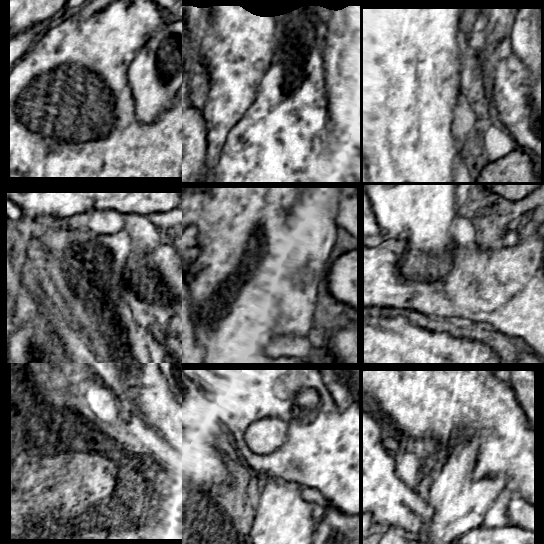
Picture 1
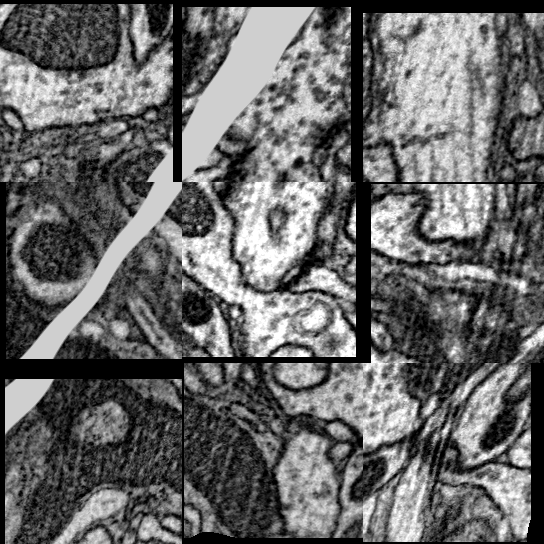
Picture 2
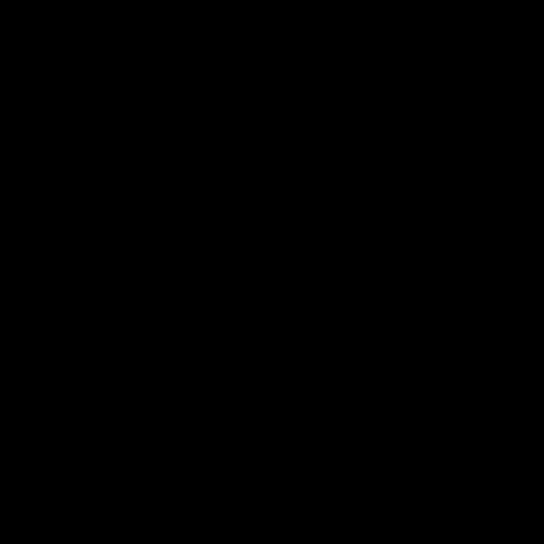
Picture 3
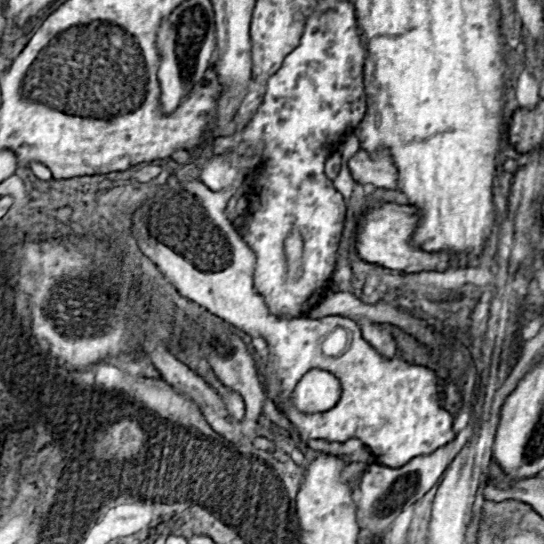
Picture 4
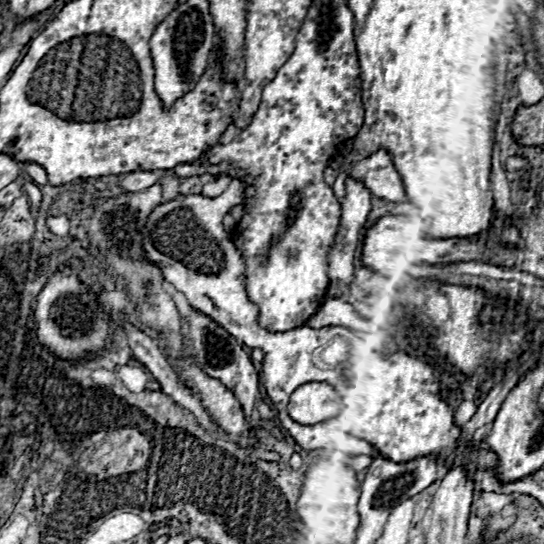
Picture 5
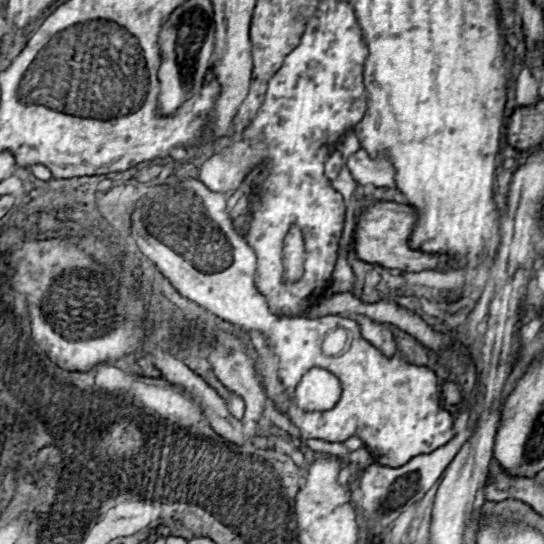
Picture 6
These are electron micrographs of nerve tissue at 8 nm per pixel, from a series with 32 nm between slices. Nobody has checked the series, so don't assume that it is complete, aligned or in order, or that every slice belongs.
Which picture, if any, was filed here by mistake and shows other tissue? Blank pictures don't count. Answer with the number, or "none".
none

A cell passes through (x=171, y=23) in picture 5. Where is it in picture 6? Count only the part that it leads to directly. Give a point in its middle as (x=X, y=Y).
(x=186, y=43)

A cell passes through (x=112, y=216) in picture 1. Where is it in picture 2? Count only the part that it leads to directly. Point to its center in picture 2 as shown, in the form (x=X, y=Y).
(x=111, y=130)

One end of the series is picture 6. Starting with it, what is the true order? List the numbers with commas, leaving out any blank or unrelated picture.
6, 4, 2, 5, 1

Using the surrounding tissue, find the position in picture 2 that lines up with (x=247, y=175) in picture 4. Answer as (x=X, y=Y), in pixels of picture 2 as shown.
(x=234, y=158)

